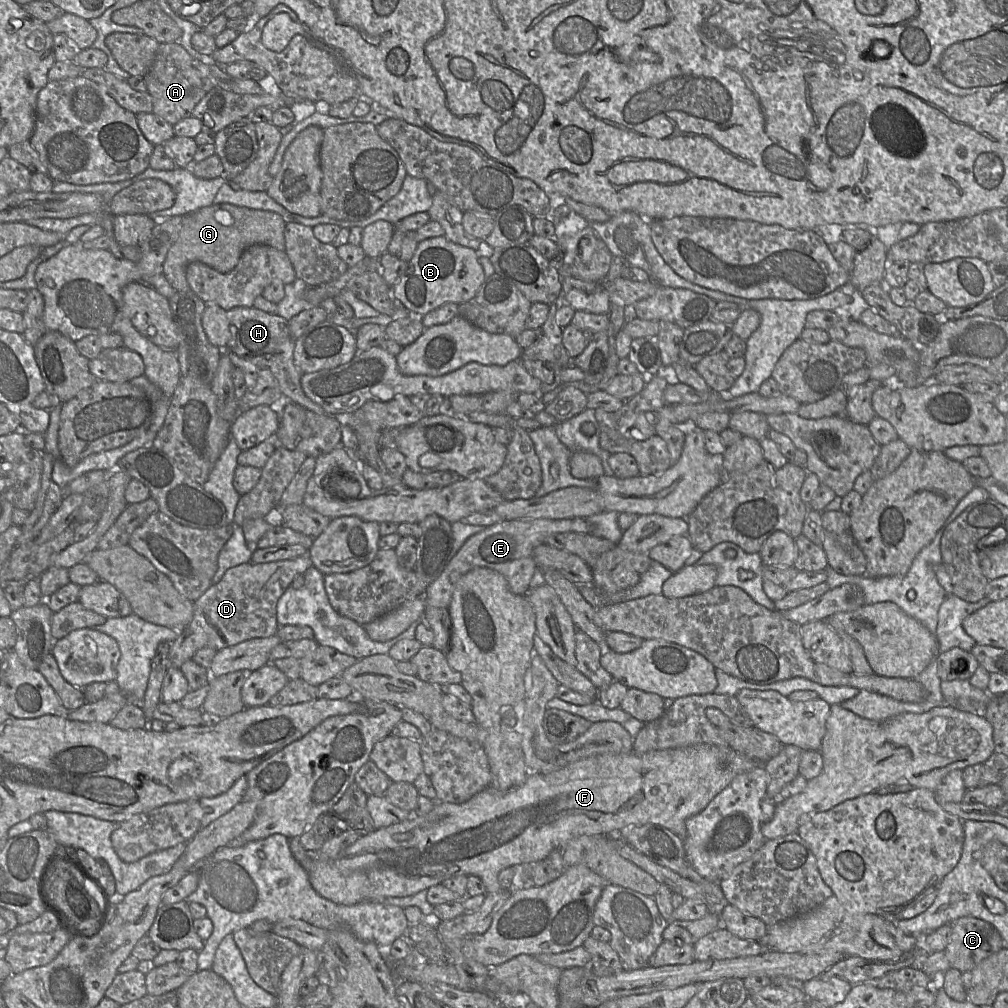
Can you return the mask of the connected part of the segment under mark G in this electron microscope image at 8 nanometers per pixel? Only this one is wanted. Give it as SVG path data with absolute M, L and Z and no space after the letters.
M227 203L213 204L183 215L179 237L168 251L163 265L163 274L176 291L191 291L186 279L186 267L190 263L201 262L220 273L228 273L235 268L242 252L251 245L268 245L277 250L285 251L285 225L283 218L275 212L249 209Z

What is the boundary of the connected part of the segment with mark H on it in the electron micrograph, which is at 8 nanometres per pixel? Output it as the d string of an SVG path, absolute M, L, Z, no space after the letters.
M206 304L202 314L202 327L212 345L223 351L233 352L259 369L268 369L277 380L284 400L316 414L326 414L321 406L311 401L303 392L300 382L302 373L293 361L295 340L290 336L287 320L254 307L224 310L216 304Z

